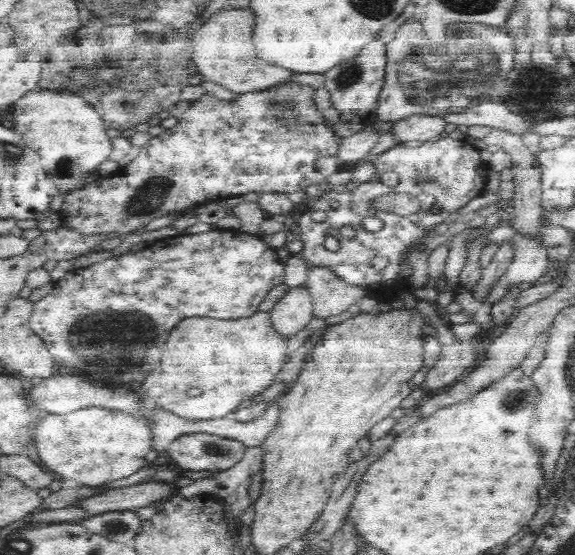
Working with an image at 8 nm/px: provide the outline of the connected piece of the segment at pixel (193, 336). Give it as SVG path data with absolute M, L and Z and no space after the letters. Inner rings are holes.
M258 310L238 319L182 319L166 339L160 365L142 381L142 395L148 403L158 401L180 417L229 417L242 401L272 385L272 378L289 358L286 353L291 335L274 329L270 317L270 312ZM192 387L200 387L200 391L192 391Z

